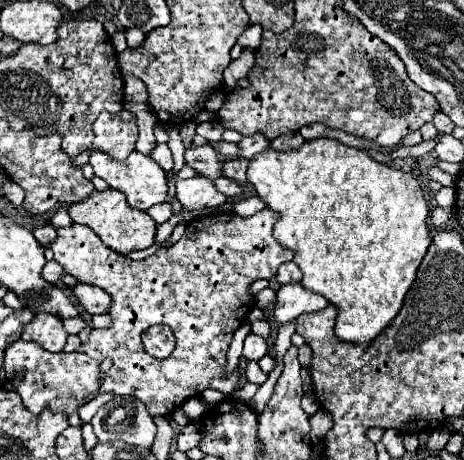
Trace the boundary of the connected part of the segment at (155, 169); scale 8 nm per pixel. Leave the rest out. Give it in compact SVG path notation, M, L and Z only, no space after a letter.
M93 150L89 154L89 164L95 170L95 176L103 178L113 190L119 190L127 196L127 202L131 208L139 208L139 210L147 210L153 204L161 204L167 200L167 184L165 184L165 172L163 168L151 158L151 156L143 156L141 152L133 150L129 154L127 160L117 160L113 156L109 156L107 152L101 150Z

